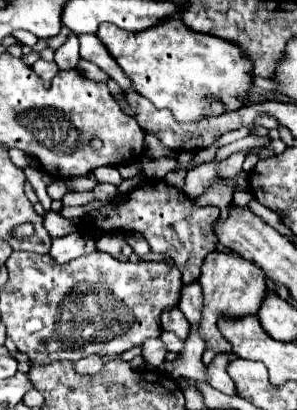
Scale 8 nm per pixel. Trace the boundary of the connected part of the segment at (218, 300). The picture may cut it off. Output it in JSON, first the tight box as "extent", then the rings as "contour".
{"extent":[199,253,267,357],"contour":[[[211,253],[201,269],[201,277],[199,283],[203,287],[203,313],[201,313],[201,321],[199,321],[199,333],[205,341],[205,349],[215,351],[217,355],[229,355],[233,357],[233,349],[229,345],[229,341],[221,335],[217,323],[221,319],[243,319],[249,315],[257,315],[261,301],[265,297],[267,291],[267,283],[265,283],[265,273],[261,273],[261,269],[257,269],[257,265],[245,261],[241,255],[233,253]]]}

